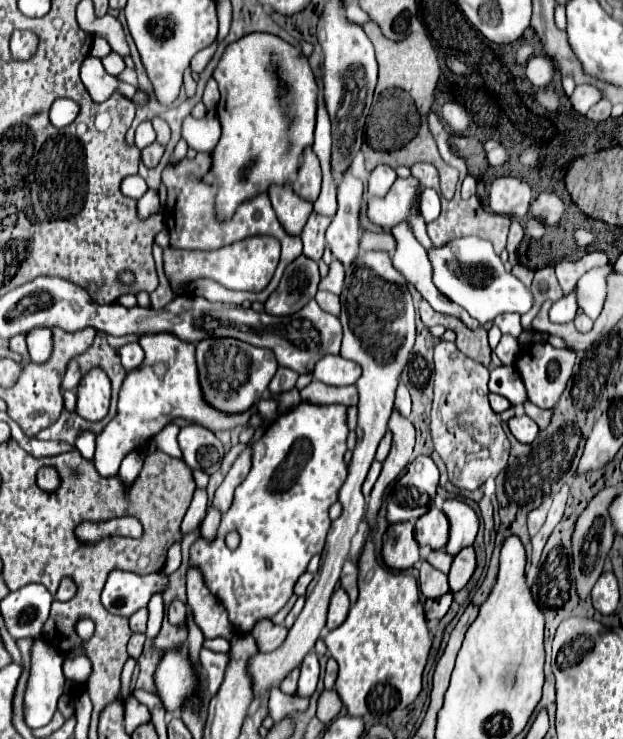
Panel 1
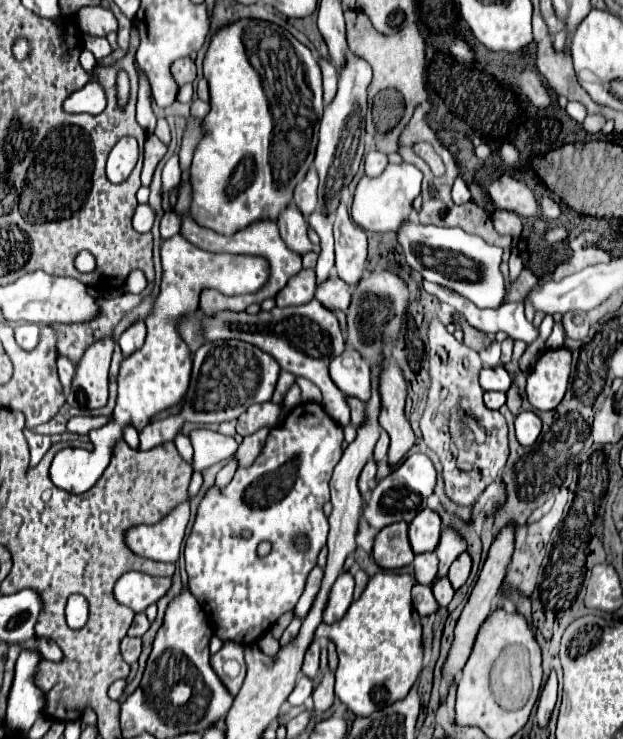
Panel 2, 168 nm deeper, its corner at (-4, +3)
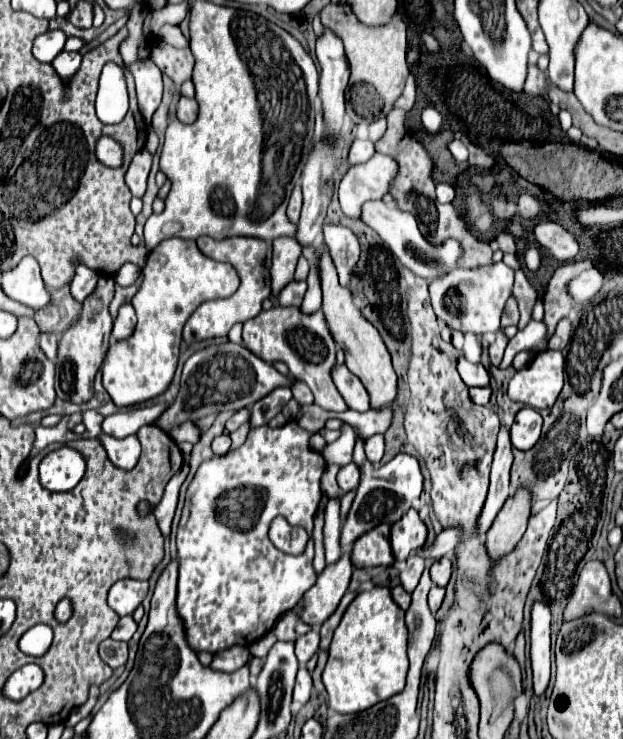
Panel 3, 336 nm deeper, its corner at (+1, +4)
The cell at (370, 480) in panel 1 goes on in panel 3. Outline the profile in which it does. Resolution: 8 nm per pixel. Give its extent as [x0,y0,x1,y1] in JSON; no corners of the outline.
[337,461,361,493]

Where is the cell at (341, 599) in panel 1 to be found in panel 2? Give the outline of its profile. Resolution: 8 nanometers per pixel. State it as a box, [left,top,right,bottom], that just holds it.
[322,570,354,624]

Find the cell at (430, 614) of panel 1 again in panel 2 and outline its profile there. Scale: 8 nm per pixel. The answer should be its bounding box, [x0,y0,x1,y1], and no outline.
[412,584,438,618]

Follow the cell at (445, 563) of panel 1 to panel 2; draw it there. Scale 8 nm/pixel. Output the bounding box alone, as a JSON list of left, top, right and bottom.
[412,552,438,584]

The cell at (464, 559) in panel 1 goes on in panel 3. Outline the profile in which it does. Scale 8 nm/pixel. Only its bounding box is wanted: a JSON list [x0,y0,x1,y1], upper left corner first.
[431,557,453,587]

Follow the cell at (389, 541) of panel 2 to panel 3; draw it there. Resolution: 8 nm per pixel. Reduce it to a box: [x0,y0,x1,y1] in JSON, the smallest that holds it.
[351,523,395,567]

